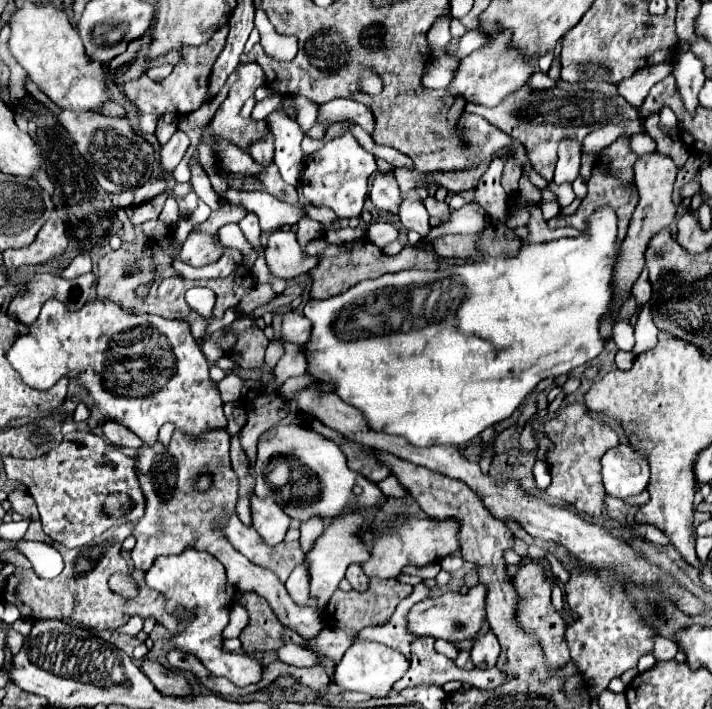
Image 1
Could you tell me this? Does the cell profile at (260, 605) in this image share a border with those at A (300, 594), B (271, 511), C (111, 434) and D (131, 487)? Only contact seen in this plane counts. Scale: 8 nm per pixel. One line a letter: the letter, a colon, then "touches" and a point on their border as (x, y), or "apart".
A: apart
B: apart
C: apart
D: apart

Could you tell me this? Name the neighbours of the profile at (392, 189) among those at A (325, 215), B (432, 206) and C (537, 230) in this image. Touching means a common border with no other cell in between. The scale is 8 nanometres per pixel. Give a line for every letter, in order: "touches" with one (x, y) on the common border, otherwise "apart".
A: apart
B: apart
C: apart

